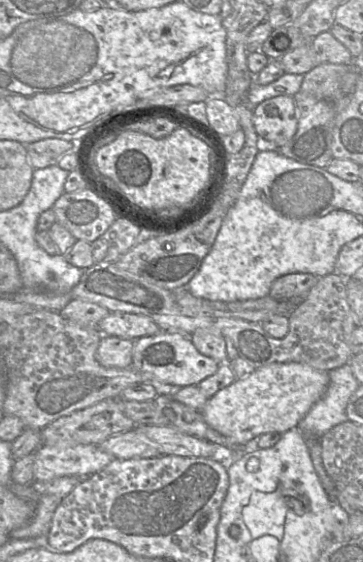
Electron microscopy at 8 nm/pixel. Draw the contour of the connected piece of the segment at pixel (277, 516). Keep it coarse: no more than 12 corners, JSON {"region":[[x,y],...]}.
{"region":[[284,485],[255,491],[243,509],[252,538],[284,536],[285,497],[302,496]]}

